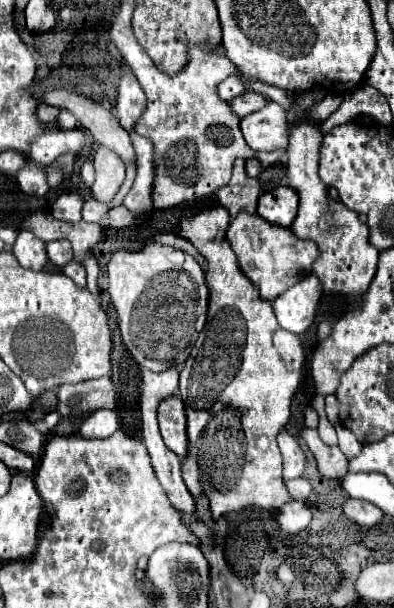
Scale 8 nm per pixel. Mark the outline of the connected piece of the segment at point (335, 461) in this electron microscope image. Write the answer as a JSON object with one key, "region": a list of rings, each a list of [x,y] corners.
{"region":[[[303,429],[301,435],[309,435],[309,449],[315,453],[318,469],[326,478],[341,479],[349,471],[349,459],[341,453],[339,447],[327,447],[315,429]]]}

